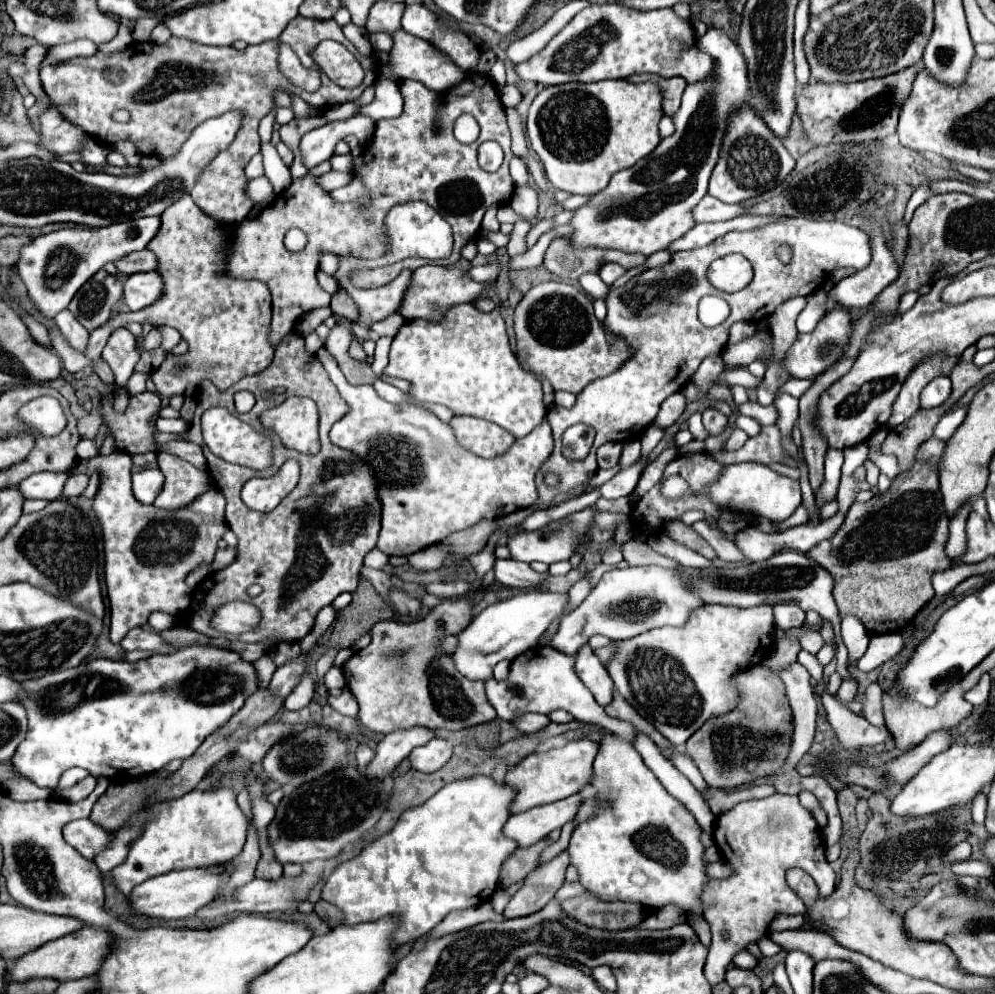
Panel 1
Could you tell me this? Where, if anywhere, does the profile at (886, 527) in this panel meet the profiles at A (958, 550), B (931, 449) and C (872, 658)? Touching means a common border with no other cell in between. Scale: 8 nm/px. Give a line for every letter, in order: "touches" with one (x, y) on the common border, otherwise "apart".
A: touches (946, 542)
B: touches (927, 461)
C: touches (885, 632)

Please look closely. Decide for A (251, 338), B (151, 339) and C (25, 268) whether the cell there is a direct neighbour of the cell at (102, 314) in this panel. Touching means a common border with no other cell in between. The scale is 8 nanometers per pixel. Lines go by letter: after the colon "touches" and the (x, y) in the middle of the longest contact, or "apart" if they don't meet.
A: touches (100, 326)
B: apart
C: touches (81, 286)

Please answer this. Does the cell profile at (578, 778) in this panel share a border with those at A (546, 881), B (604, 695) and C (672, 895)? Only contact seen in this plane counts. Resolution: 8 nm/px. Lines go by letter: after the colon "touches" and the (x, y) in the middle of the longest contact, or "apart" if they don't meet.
A: apart
B: apart
C: touches (593, 763)

